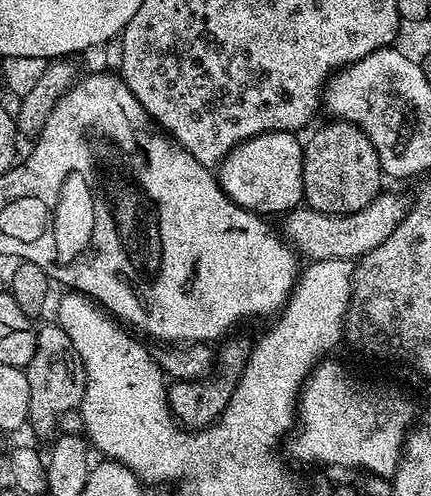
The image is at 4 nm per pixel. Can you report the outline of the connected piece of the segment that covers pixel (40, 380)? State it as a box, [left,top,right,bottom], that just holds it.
[23,322,85,436]

